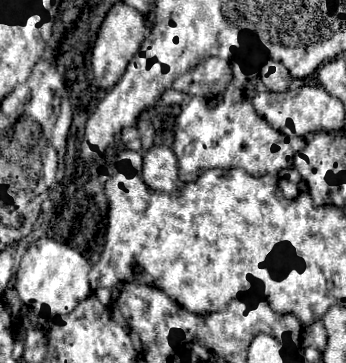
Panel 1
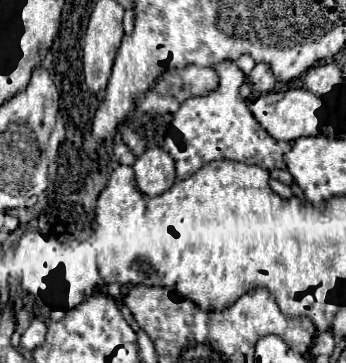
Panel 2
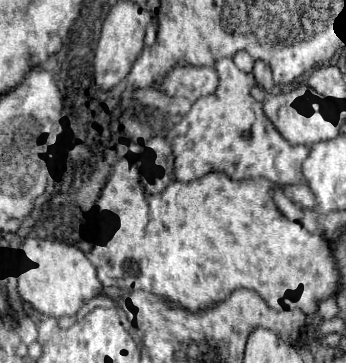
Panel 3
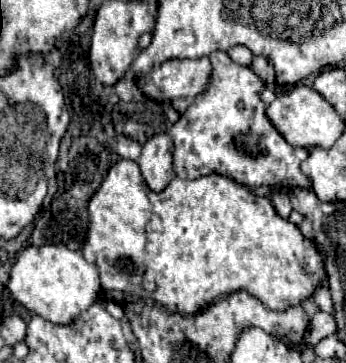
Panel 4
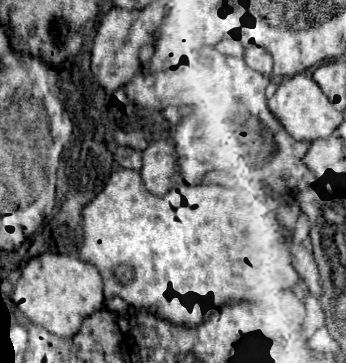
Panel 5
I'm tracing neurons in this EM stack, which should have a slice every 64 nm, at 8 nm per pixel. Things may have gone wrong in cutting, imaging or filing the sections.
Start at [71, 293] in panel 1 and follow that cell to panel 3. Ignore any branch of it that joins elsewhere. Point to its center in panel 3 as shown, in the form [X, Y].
[57, 280]

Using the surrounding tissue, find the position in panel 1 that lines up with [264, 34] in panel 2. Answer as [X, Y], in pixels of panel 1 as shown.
[271, 27]

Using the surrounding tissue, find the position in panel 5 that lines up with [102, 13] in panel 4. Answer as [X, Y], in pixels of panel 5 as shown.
[104, 21]

